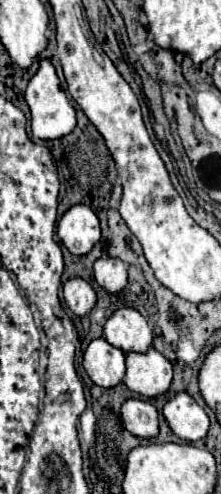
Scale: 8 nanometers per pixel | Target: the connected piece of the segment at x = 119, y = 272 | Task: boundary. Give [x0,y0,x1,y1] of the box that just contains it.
[93,254,127,294]

